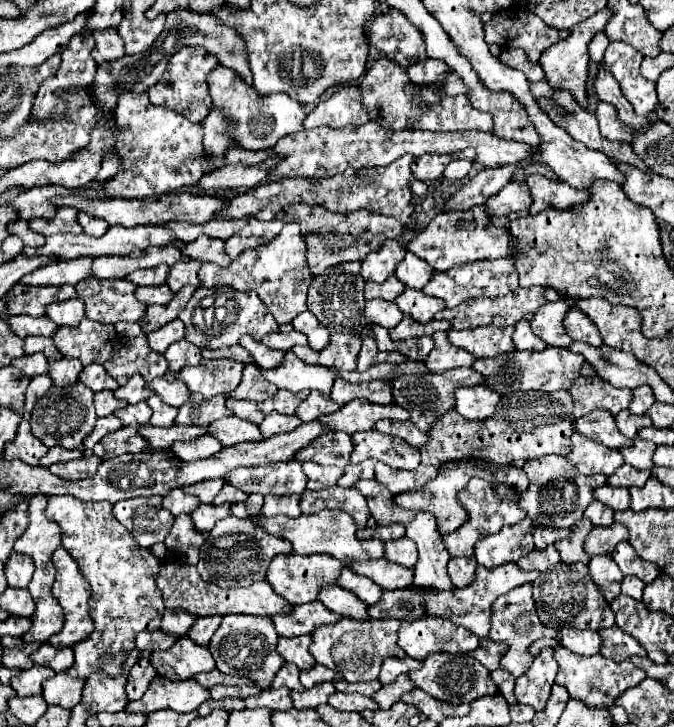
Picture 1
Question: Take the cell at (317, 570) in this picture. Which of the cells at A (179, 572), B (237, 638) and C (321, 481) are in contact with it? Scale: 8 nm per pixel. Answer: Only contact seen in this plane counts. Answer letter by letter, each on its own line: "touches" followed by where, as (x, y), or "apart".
A: touches (279, 594)
B: apart
C: apart

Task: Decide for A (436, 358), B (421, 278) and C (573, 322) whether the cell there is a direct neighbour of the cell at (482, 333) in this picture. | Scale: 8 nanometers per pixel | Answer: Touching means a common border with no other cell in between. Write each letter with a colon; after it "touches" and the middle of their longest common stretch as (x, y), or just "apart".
A: touches (459, 346)
B: apart
C: apart

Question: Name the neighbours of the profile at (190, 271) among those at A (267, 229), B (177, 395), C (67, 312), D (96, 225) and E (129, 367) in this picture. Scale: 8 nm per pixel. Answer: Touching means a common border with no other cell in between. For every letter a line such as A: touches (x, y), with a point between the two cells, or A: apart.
A: apart
B: apart
C: apart
D: apart
E: apart

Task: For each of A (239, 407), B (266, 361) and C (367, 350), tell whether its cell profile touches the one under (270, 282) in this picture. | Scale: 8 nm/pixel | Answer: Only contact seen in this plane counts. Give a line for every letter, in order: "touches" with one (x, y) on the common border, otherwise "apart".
A: apart
B: apart
C: apart

